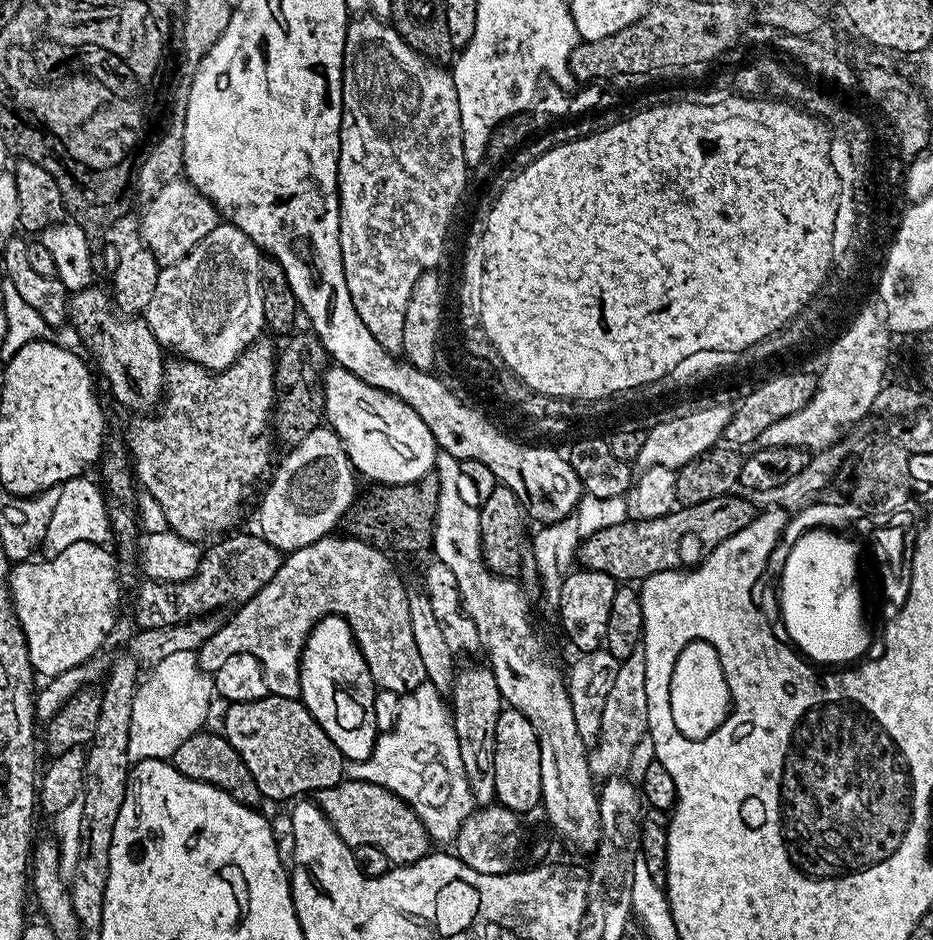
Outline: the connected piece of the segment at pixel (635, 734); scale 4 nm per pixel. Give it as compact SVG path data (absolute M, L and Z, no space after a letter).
M643 647L636 648L630 658L620 661L618 678L614 678L614 687L606 698L606 707L602 710L602 730L600 737L596 739L594 747L589 751L588 761L593 777L607 778L619 776L632 763L632 757L636 755L638 742L648 735L648 715L646 714L646 654Z

